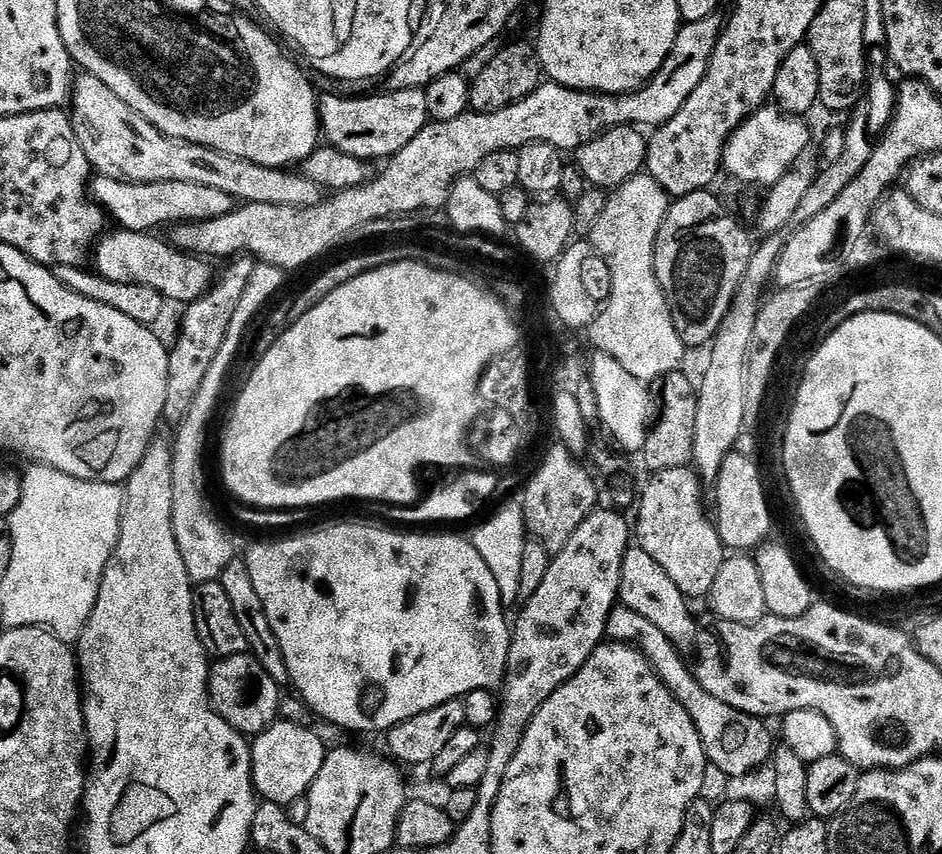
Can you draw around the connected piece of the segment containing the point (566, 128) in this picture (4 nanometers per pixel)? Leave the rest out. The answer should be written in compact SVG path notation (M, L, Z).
M716 18L699 20L693 24L684 24L681 27L678 38L674 42L674 50L662 62L662 66L656 71L651 80L637 92L623 92L621 96L612 96L609 92L584 92L580 88L567 88L561 84L551 82L541 83L530 95L520 100L518 110L518 138L521 145L525 144L549 144L559 148L565 154L575 153L576 149L584 144L589 144L593 138L601 132L617 126L659 126L666 123L682 108L682 102L694 92L698 82L702 80L708 69L708 63L712 57L712 51L716 40L720 36L721 21Z

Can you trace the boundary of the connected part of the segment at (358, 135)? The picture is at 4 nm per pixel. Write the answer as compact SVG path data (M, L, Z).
M423 88L384 90L381 96L356 96L353 100L347 100L344 96L321 95L318 107L323 139L338 150L351 156L357 156L358 159L365 162L373 162L372 160L384 162L396 156L398 150L402 150L402 146L411 142L430 122Z

